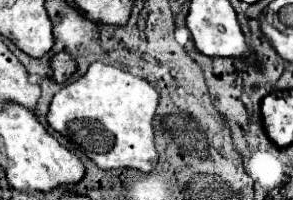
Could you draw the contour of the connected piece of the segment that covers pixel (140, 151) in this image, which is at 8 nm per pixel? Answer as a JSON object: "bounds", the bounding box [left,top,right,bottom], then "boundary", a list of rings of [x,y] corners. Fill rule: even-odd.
{"bounds":[47,62,159,172],"boundary":[[[93,62],[85,76],[61,88],[49,106],[47,120],[53,130],[73,138],[99,168],[137,168],[151,172],[157,164],[153,118],[159,104],[159,92],[139,76],[109,64]]]}

